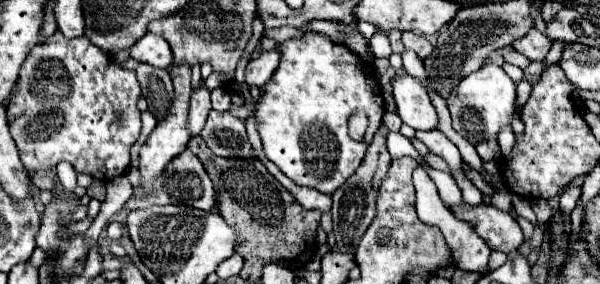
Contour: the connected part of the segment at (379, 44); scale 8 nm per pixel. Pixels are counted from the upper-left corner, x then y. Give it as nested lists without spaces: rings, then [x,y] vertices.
[[[374,33],[372,39],[370,39],[370,47],[372,47],[372,51],[374,51],[376,57],[386,57],[388,59],[392,55],[388,37],[384,33]]]

